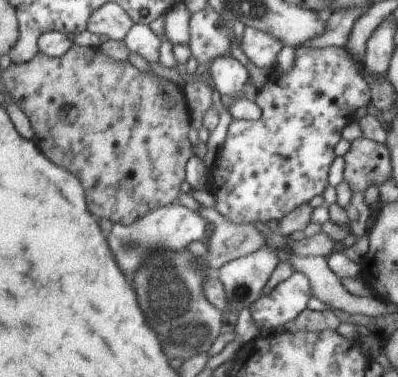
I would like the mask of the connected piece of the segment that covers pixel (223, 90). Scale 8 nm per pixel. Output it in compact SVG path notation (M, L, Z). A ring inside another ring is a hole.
M231 57L214 58L208 68L216 91L220 96L240 94L247 87L248 73L236 59Z

